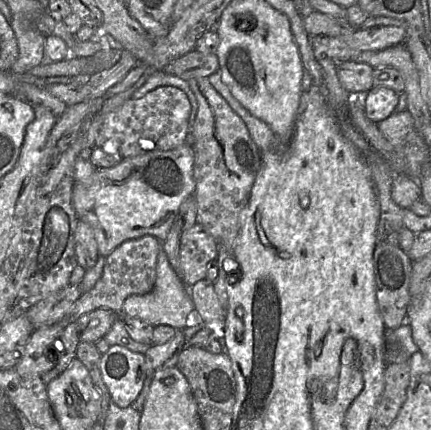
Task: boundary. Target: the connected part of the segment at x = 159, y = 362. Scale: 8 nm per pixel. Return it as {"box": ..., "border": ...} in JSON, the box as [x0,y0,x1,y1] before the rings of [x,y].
{"box":[131,330,184,409],"border":[[[177,330],[174,337],[167,343],[163,345],[150,346],[149,350],[144,355],[147,377],[144,381],[144,385],[140,394],[131,407],[136,409],[136,406],[143,406],[144,409],[154,374],[163,366],[164,362],[177,351],[177,349],[184,349],[184,345],[184,334],[182,330]]]}

